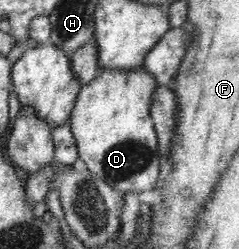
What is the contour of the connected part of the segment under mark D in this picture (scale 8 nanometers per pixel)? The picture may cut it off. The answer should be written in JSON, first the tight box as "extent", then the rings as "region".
{"extent":[67,68,159,193],"region":[[[106,68],[99,72],[95,80],[79,90],[75,106],[69,114],[67,123],[77,145],[77,156],[95,176],[121,193],[129,190],[138,193],[153,190],[159,179],[159,144],[149,108],[153,90],[158,85],[155,77],[143,68],[136,71]]]}

